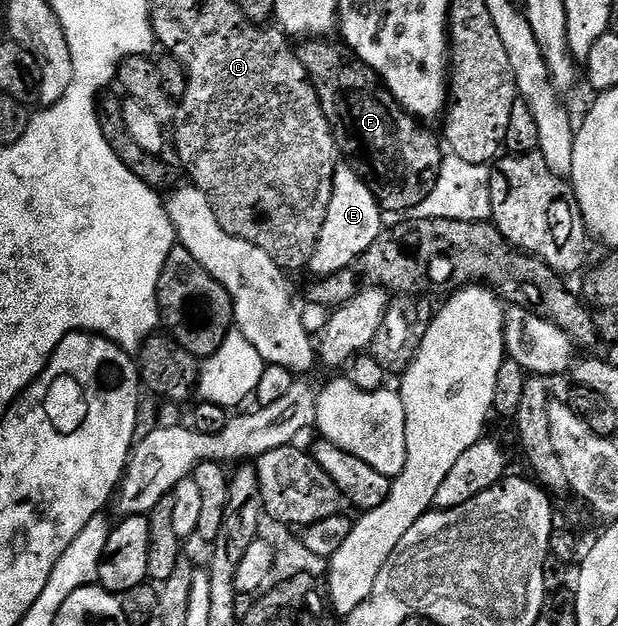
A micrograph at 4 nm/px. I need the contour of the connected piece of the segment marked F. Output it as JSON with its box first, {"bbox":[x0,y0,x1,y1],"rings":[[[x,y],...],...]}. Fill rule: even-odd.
{"bbox":[298,37,446,213],"rings":[[[324,37],[309,38],[301,42],[304,44],[298,47],[298,54],[318,93],[320,108],[336,139],[337,148],[341,152],[352,150],[354,154],[360,155],[361,161],[368,166],[369,172],[364,175],[364,180],[370,193],[374,193],[380,203],[381,211],[412,213],[434,189],[446,156],[445,148],[437,132],[435,135],[428,128],[431,126],[425,125],[416,116],[405,111],[403,105],[388,92],[388,88],[381,84],[380,76],[375,71],[357,61],[343,42],[327,43],[328,41]]]}

